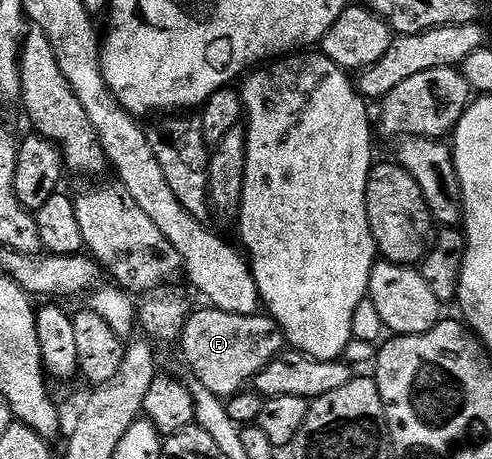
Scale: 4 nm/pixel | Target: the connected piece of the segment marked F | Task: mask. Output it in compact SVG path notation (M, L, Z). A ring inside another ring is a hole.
M202 308L189 315L182 329L180 347L186 357L186 366L194 373L194 382L204 384L208 392L212 392L217 398L229 400L235 394L241 394L253 383L254 377L264 372L287 349L288 343L282 328L274 323L269 316L236 316L228 312L220 312L213 308Z

